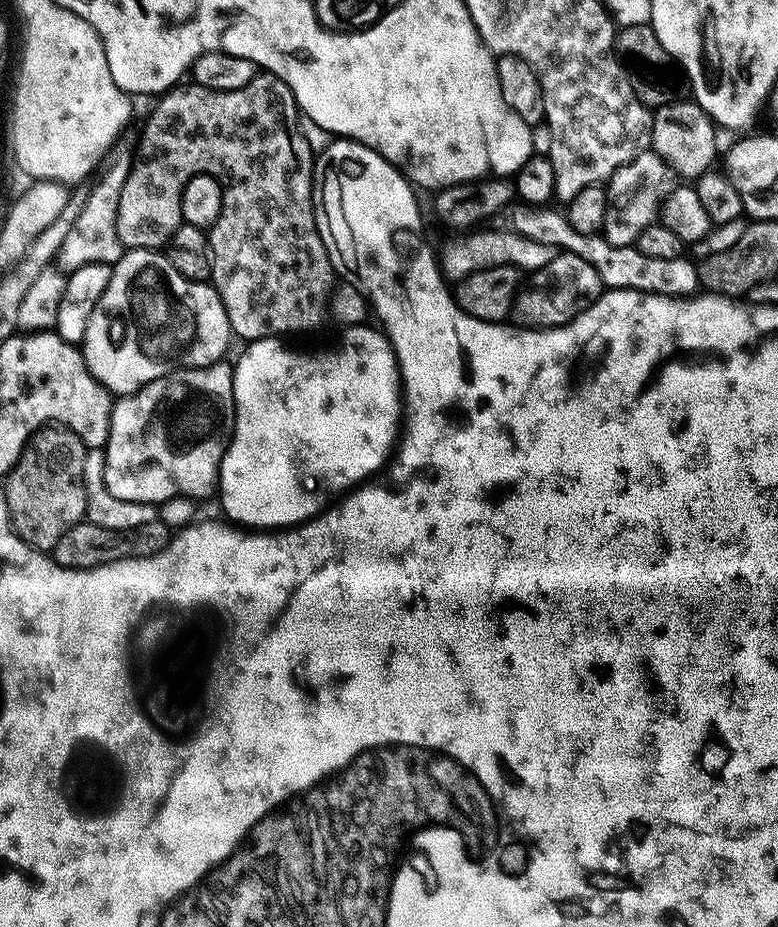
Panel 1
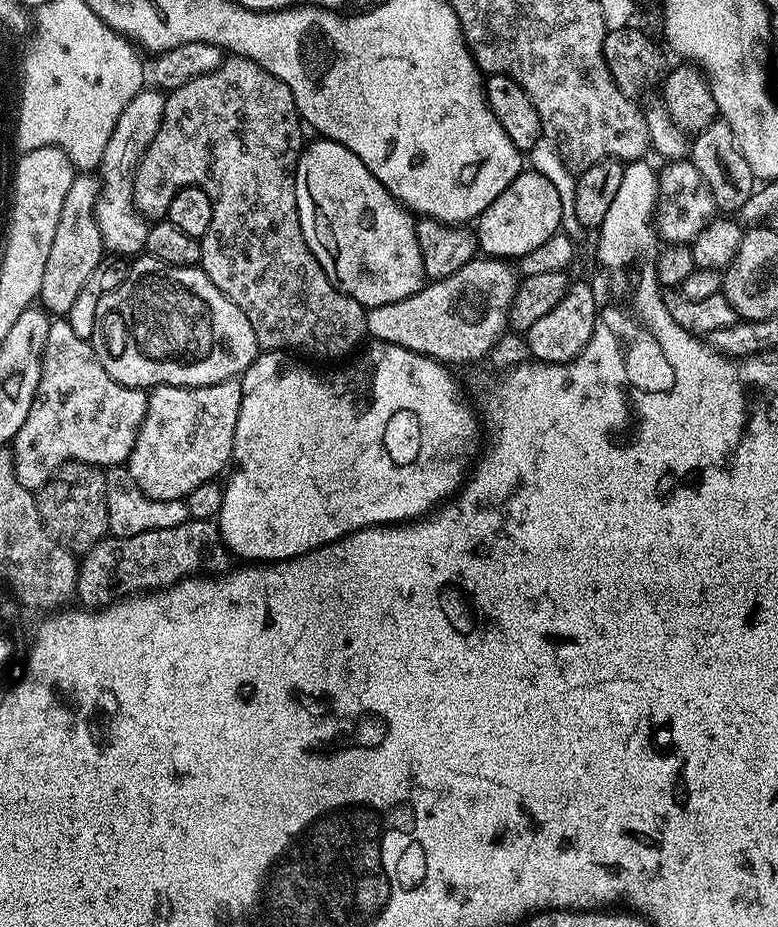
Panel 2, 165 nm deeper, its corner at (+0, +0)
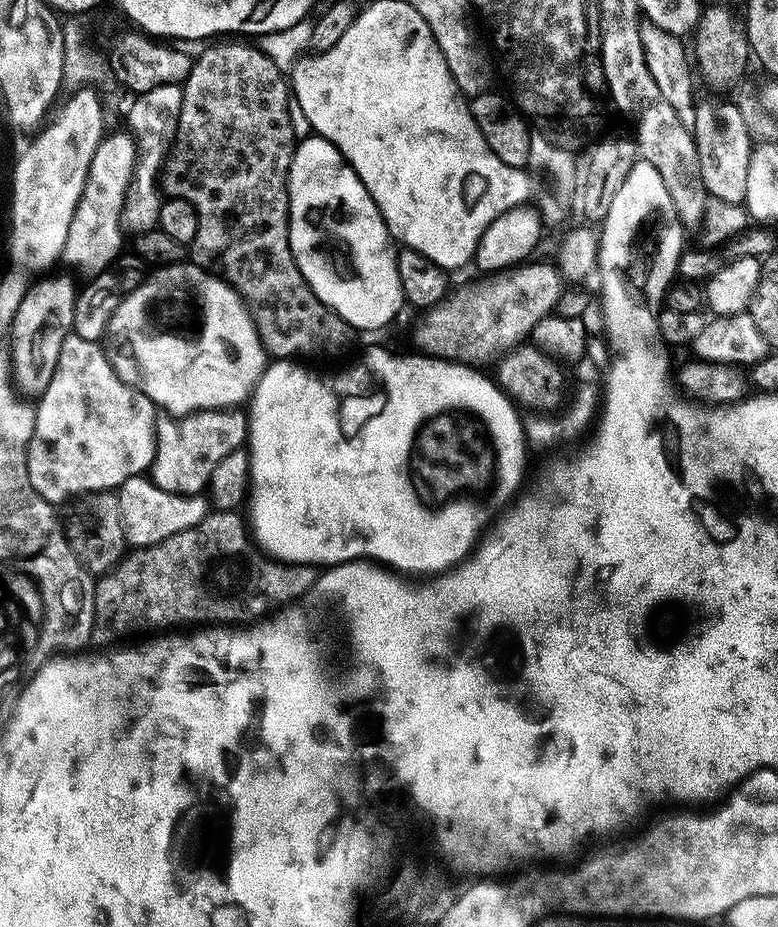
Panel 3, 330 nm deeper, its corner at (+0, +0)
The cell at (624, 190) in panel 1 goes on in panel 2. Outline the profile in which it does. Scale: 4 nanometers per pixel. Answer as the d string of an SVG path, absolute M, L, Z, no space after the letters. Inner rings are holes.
M691 159L669 160L663 166L665 168L658 172L655 232L661 241L669 244L691 245L692 239L717 215L716 203L702 174L698 174L698 166L694 166Z

